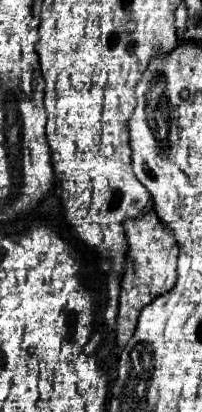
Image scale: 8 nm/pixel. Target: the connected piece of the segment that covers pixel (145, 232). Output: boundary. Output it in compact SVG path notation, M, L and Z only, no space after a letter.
M155 211L135 219L127 219L123 229L125 229L129 249L125 257L125 273L121 279L121 295L119 295L119 315L117 315L117 345L119 347L123 347L131 339L141 307L149 305L155 297L163 295L175 285L175 279L177 279L175 263L179 253L173 231L163 221L159 221Z

